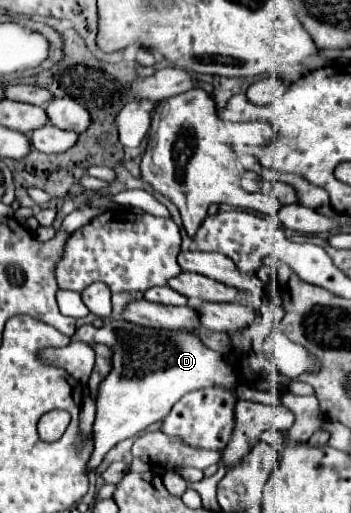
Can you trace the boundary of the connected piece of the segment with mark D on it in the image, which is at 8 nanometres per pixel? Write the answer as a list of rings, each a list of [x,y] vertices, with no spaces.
[[[113,319],[111,323],[105,323],[101,329],[95,329],[93,325],[81,325],[75,331],[75,339],[83,343],[107,343],[113,349],[113,371],[109,377],[99,385],[97,395],[97,415],[93,423],[93,435],[95,435],[95,451],[89,461],[89,469],[97,469],[103,461],[105,453],[117,445],[119,441],[133,437],[141,431],[145,431],[151,423],[161,421],[167,417],[171,407],[189,391],[197,391],[209,385],[223,385],[223,387],[235,387],[237,375],[233,367],[221,357],[221,353],[207,349],[197,335],[193,333],[179,333],[179,331],[157,331],[157,329],[141,329],[135,331],[135,325],[129,325],[121,319]]]

